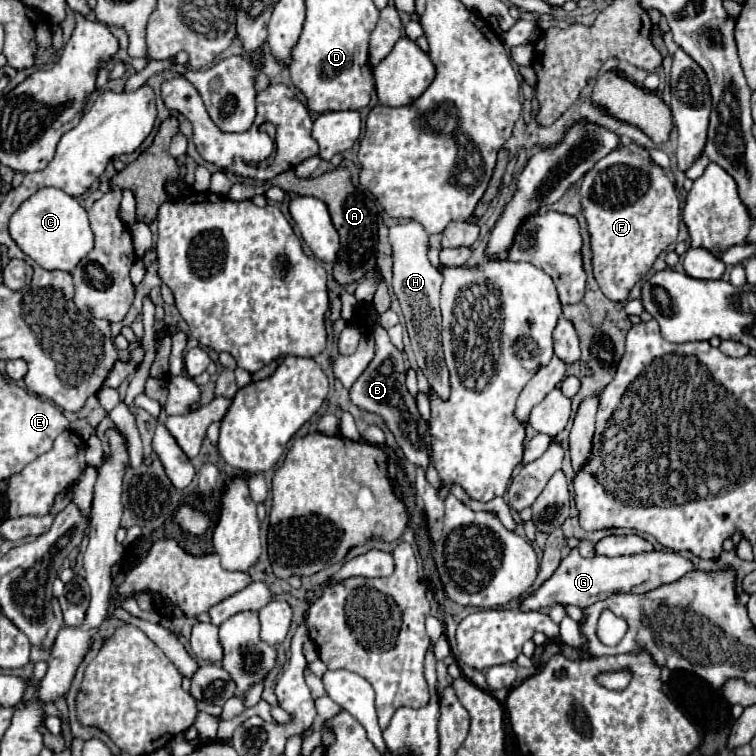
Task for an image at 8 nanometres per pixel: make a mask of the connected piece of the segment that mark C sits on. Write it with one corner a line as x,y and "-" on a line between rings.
42,188
32,194
10,218
12,240
44,270
72,272
76,264
92,250
94,236
88,224
88,214
80,202
58,188

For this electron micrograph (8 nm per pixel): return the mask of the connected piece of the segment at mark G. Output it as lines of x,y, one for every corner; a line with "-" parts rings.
574,548
560,562
556,572
546,582
542,582
538,590
534,590
522,600
520,610
522,612
542,610
554,604
574,604
586,608
602,598
608,598
610,594
646,594
664,584
676,582
690,570
692,570
692,562
674,552
646,552
646,554
618,556
618,558
606,558
606,556
582,558

